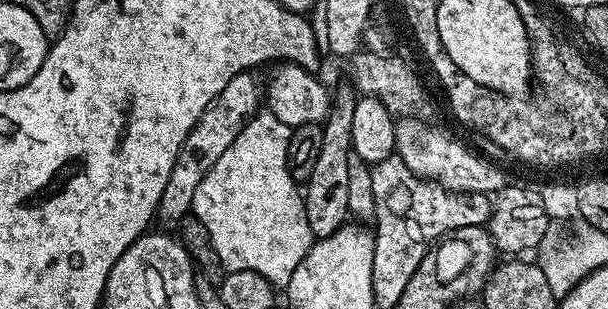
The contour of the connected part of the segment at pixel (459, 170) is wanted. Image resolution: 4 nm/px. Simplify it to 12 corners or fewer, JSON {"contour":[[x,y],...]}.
{"contour":[[405,117],[395,155],[449,191],[489,195],[506,186],[493,163],[457,139]]}

